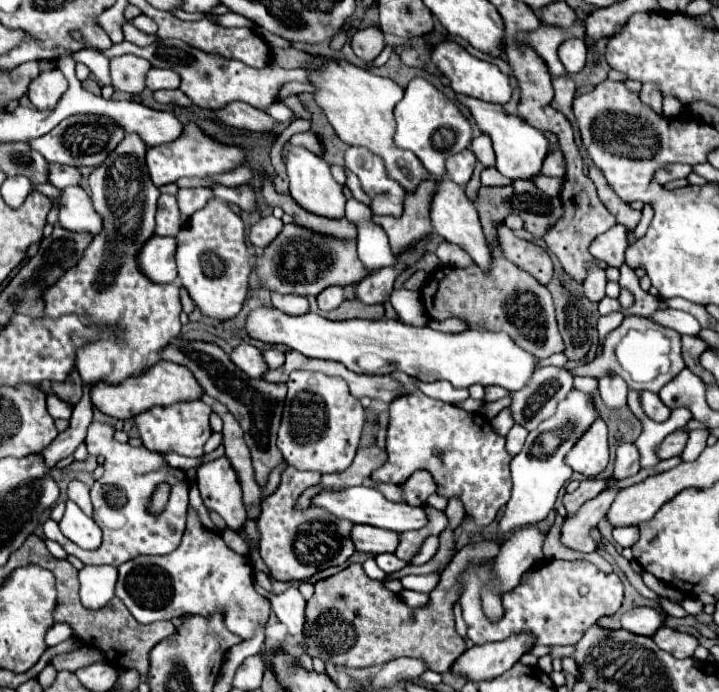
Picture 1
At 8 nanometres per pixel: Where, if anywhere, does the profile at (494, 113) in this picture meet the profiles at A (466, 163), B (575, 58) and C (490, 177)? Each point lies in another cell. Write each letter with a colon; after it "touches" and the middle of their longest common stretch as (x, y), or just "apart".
A: apart
B: apart
C: touches (502, 174)

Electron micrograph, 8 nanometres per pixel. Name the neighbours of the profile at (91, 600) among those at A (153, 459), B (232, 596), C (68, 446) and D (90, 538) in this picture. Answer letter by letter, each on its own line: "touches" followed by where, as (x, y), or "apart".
A: touches (101, 565)
B: touches (116, 581)
C: apart
D: apart

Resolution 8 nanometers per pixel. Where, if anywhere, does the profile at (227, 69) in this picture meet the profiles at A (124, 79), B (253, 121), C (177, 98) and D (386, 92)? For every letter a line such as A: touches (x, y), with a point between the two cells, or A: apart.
A: touches (133, 54)
B: touches (240, 101)
C: touches (186, 94)
D: touches (306, 74)

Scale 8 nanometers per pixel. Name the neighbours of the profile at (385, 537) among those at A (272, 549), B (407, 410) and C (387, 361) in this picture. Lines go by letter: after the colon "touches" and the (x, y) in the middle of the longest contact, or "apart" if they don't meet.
A: touches (352, 538)
B: apart
C: apart

